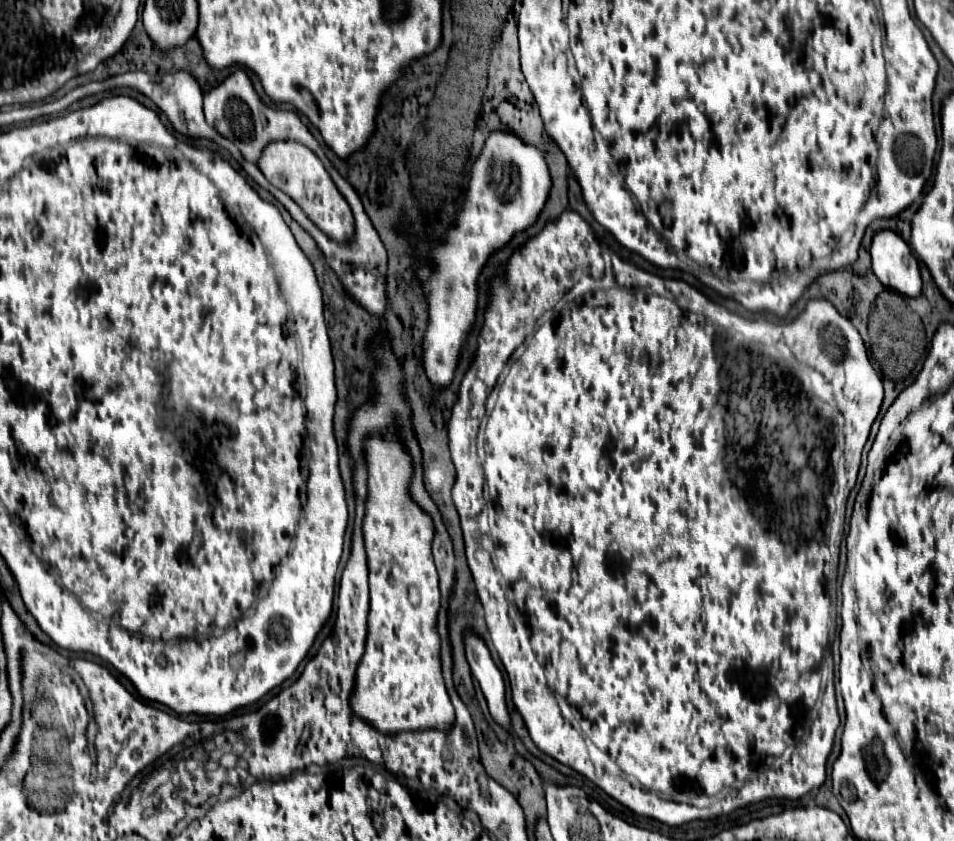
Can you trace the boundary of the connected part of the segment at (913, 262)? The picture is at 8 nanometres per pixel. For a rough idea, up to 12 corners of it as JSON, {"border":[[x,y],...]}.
{"border":[[893,230],[873,236],[871,264],[889,288],[917,298],[921,274]]}

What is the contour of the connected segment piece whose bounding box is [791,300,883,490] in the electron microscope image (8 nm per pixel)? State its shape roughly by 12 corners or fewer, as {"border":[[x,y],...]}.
{"border":[[827,300],[791,322],[803,362],[845,418],[847,490],[883,384],[855,326]]}

